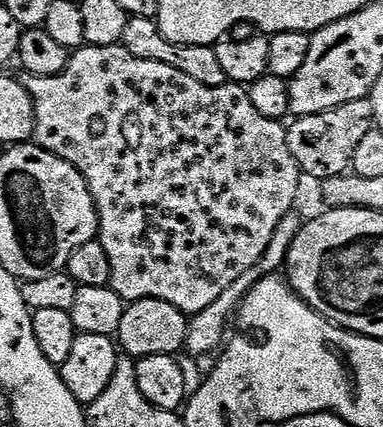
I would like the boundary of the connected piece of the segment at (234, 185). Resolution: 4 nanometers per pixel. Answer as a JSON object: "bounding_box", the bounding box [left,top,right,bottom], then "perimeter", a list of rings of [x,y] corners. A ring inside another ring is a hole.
{"bounding_box":[24,44,304,314],"perimeter":[[[121,44],[91,48],[83,46],[67,59],[66,68],[55,76],[31,76],[24,80],[28,94],[34,99],[34,140],[44,150],[64,158],[86,180],[88,190],[94,199],[98,211],[97,240],[108,253],[108,262],[112,265],[110,287],[120,298],[127,302],[156,298],[164,302],[172,302],[181,312],[193,314],[205,310],[240,278],[240,274],[248,274],[264,258],[264,250],[268,250],[268,242],[272,242],[272,234],[276,234],[276,226],[284,222],[289,212],[295,211],[294,203],[298,200],[298,187],[304,181],[304,174],[298,169],[296,158],[292,158],[292,150],[288,150],[286,137],[287,125],[280,120],[264,118],[264,114],[252,106],[249,91],[243,85],[229,82],[220,86],[204,86],[196,82],[196,78],[188,78],[188,74],[180,74],[176,66],[164,66],[164,62],[148,62],[148,58],[136,58],[136,54],[128,54]]]}

